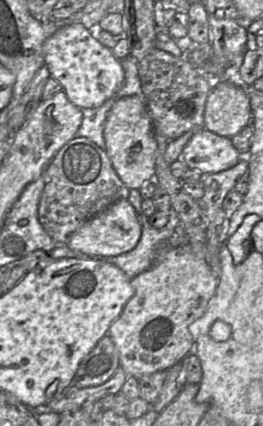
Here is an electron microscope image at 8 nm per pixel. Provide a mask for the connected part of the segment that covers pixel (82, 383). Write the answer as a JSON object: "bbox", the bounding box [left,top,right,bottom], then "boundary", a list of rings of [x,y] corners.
{"bbox":[70,334,119,388],"boundary":[[[107,334],[81,360],[70,381],[70,386],[86,388],[101,385],[112,377],[119,366],[118,351]]]}

